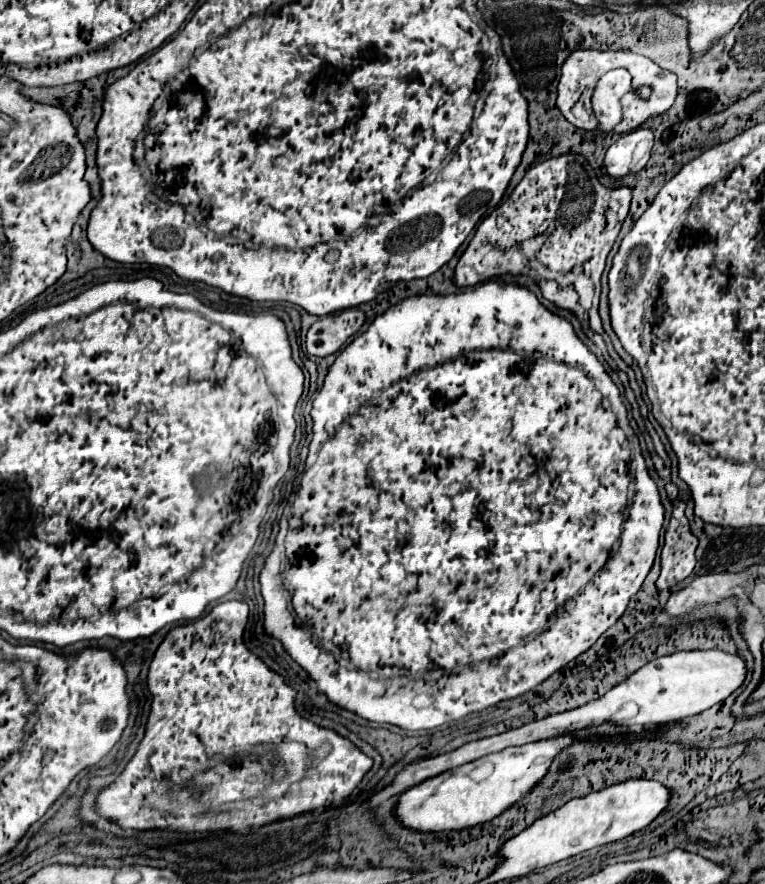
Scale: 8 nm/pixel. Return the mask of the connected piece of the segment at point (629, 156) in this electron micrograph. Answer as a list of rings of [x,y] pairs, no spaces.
[[[637,128],[629,134],[623,134],[617,142],[613,142],[607,148],[603,168],[611,178],[635,174],[647,164],[651,148],[653,148],[653,132],[647,128]]]

